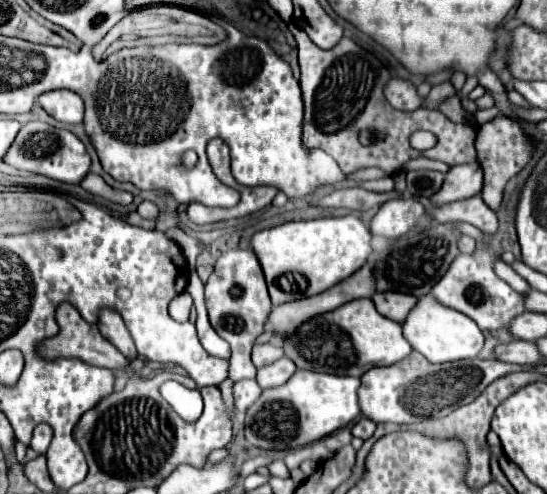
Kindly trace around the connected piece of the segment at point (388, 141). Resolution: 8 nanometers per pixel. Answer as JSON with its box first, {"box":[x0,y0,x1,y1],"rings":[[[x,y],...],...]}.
{"box":[291,25,475,175],"rings":[[[291,25],[299,49],[301,67],[301,91],[305,103],[303,119],[303,143],[307,149],[323,149],[329,153],[345,175],[351,175],[363,167],[379,167],[387,175],[399,171],[409,159],[421,153],[411,149],[409,135],[417,129],[427,129],[437,135],[437,145],[423,151],[425,157],[443,161],[447,165],[461,165],[473,161],[475,155],[475,129],[467,123],[453,123],[441,111],[417,109],[399,111],[385,99],[385,85],[391,79],[389,67],[371,53],[359,47],[353,39],[343,37],[333,49],[319,49],[303,29]]]}

